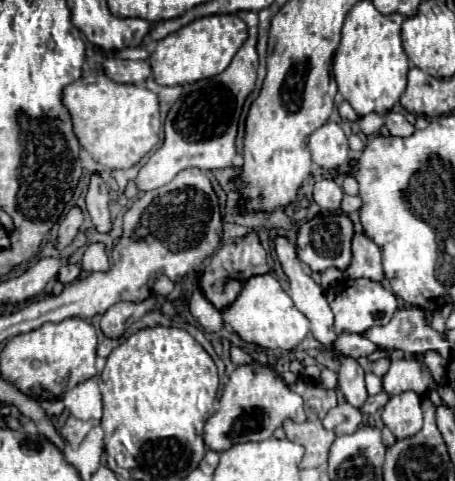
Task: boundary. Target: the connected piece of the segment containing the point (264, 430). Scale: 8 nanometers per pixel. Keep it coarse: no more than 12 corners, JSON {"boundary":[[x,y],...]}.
{"boundary":[[238,366],[202,438],[214,452],[258,442],[302,398],[270,366]]}

